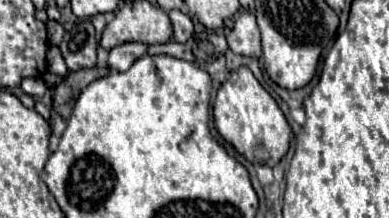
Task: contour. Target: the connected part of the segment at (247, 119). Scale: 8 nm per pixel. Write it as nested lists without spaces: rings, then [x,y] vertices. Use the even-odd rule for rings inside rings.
[[[245,66],[231,72],[231,76],[219,88],[213,102],[213,122],[219,136],[223,136],[223,140],[229,142],[251,164],[265,164],[273,168],[289,150],[293,134],[291,126],[287,124],[277,102]]]

